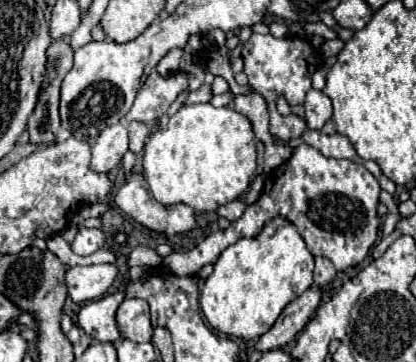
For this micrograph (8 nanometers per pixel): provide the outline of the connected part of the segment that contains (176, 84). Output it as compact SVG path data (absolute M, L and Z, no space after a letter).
M156 71L148 75L144 85L140 87L132 109L128 111L128 121L140 121L152 125L158 121L168 107L176 101L178 93L188 87L186 73L174 73L170 77L160 77Z

